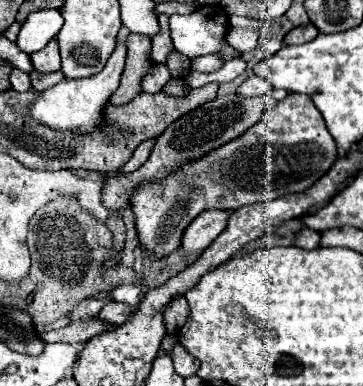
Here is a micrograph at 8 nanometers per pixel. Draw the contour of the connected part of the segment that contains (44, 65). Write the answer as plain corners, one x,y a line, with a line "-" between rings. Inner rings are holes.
50,40
40,52
34,52
30,56
34,70
38,72
56,72
60,70
60,54
58,54
58,42

